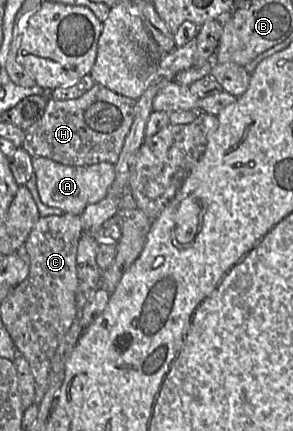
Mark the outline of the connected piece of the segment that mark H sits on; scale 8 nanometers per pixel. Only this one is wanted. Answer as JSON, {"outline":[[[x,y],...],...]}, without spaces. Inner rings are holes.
{"outline":[[[95,84],[81,97],[69,100],[50,98],[42,118],[25,130],[21,148],[32,157],[45,157],[68,166],[88,166],[101,162],[115,164],[135,117],[137,101]]]}

